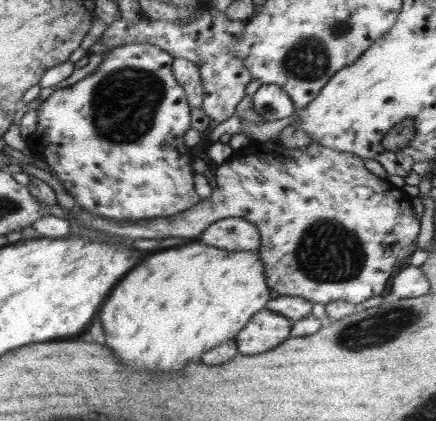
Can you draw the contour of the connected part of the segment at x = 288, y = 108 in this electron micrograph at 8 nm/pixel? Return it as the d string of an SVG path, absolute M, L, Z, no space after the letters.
M275 84L260 85L251 97L251 106L260 120L281 120L294 114L292 100Z

